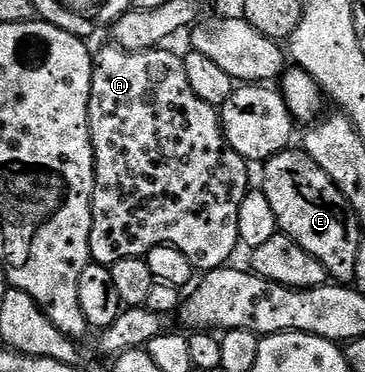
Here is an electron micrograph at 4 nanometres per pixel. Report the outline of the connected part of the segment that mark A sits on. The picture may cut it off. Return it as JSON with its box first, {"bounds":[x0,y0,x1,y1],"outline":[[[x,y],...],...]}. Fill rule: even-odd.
{"bounds":[89,45,251,273],"outline":[[[108,45],[93,57],[93,76],[91,77],[91,101],[89,102],[89,132],[93,138],[93,220],[91,221],[91,260],[110,268],[115,261],[123,261],[123,257],[142,258],[156,247],[174,247],[191,261],[194,272],[208,273],[216,267],[224,267],[236,251],[239,251],[239,205],[243,205],[243,197],[251,189],[249,183],[250,164],[235,149],[229,147],[225,134],[221,132],[221,116],[218,108],[207,105],[191,89],[191,81],[187,81],[187,69],[184,58],[169,49],[152,51],[125,51],[116,45]]]}

